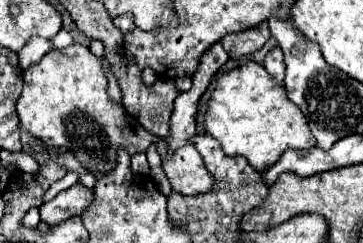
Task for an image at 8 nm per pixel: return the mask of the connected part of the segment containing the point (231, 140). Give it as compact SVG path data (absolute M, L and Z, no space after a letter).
M246 61L242 67L224 71L208 101L204 117L206 135L214 137L226 155L242 155L248 163L264 173L288 149L310 149L316 139L308 129L302 111L286 97L282 85L270 79L260 63Z

